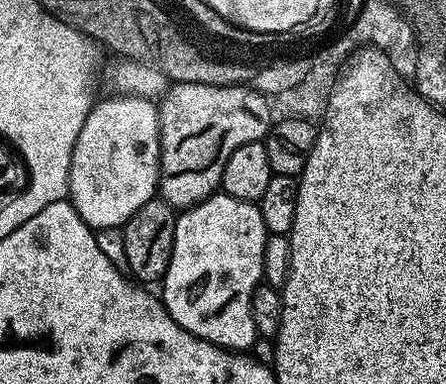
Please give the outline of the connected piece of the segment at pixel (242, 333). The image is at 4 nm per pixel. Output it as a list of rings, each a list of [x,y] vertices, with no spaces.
[[[217,193],[181,210],[176,217],[172,256],[162,280],[162,302],[170,317],[174,317],[182,329],[194,333],[194,337],[202,337],[202,341],[210,341],[228,351],[251,352],[251,347],[258,343],[254,313],[251,312],[252,298],[263,280],[260,278],[264,275],[264,254],[268,251],[268,242],[270,236],[255,203]]]

